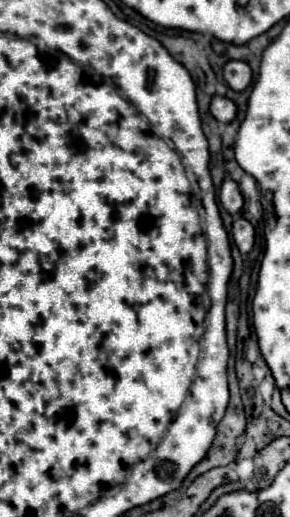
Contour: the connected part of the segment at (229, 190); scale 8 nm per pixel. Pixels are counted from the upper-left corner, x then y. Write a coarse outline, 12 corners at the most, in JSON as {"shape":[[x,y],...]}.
{"shape":[[233,179],[223,181],[219,201],[235,215],[243,207],[243,195]]}

